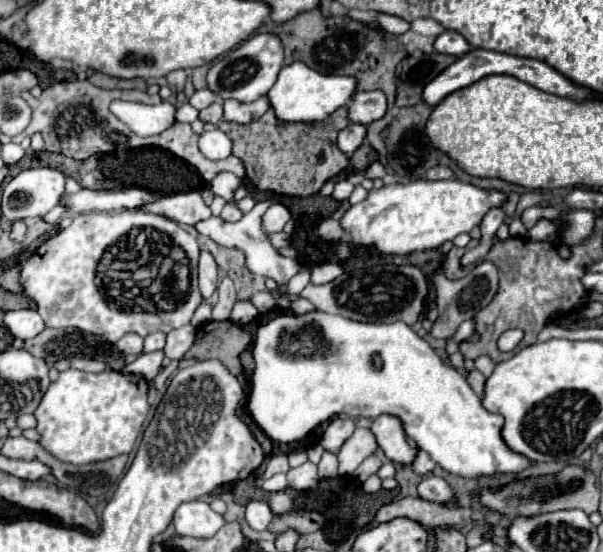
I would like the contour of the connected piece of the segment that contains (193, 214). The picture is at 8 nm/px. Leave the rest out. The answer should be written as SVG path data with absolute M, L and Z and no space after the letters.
M187 191L187 193L175 193L169 197L163 197L161 203L151 203L149 207L143 207L145 211L165 215L177 223L195 225L201 219L211 217L211 209L205 205L199 191Z

